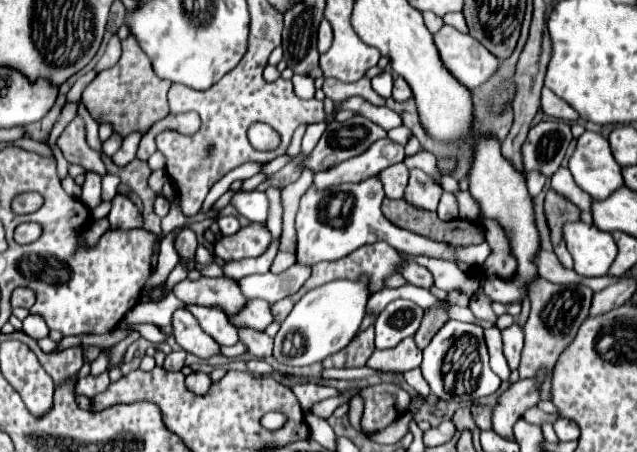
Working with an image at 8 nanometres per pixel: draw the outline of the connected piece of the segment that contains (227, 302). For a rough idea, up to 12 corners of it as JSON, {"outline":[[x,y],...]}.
{"outline":[[228,277],[184,279],[172,293],[182,303],[220,305],[226,315],[246,303]]}

